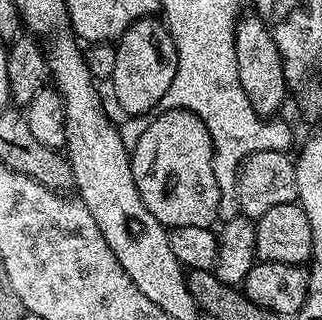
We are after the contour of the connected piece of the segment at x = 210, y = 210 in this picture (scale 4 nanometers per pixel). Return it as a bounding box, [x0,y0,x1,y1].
[130,110,220,228]

